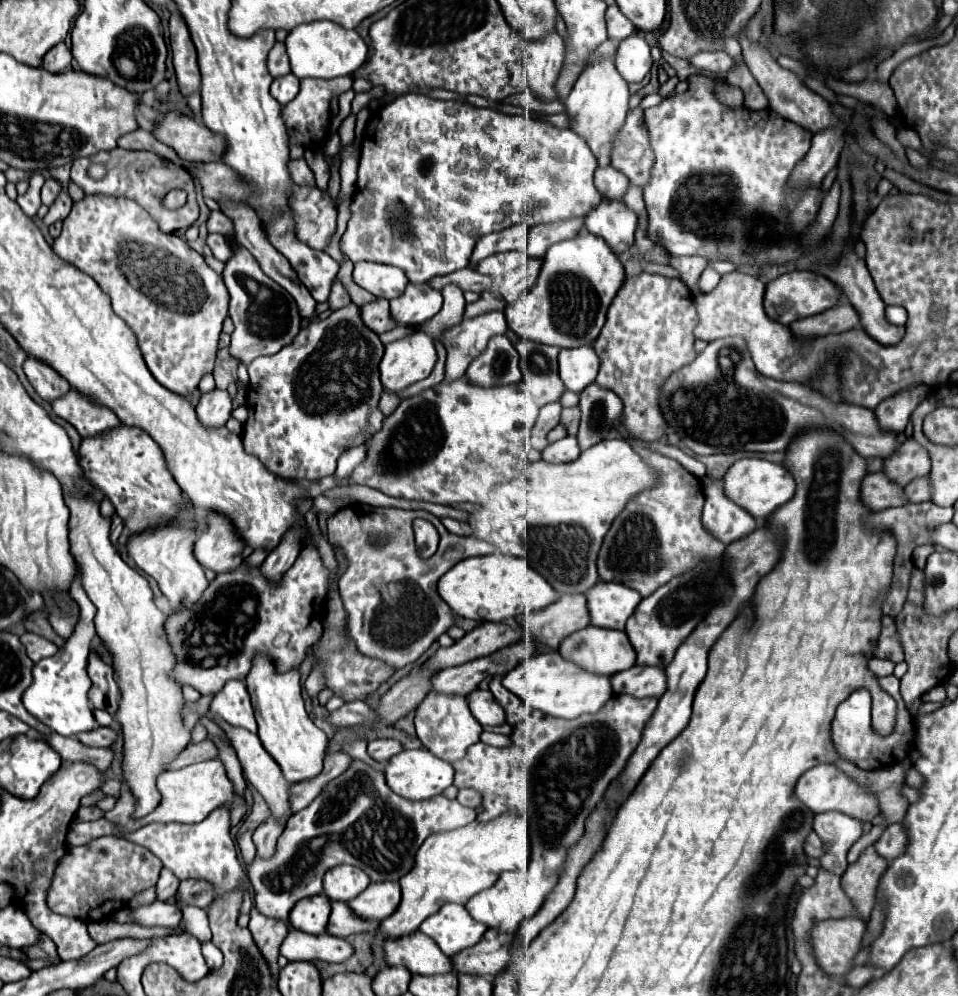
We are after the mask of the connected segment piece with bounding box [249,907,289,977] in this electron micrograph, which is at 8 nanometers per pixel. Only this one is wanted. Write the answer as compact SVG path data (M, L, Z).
M257 907L251 909L251 921L249 921L249 931L253 933L253 939L257 947L261 949L263 957L269 961L273 977L277 977L279 967L277 967L277 957L279 957L279 947L287 935L287 921L273 921L273 917L265 917L259 913Z

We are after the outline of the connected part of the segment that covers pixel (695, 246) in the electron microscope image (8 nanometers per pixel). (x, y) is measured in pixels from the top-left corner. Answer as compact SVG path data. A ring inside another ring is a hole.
M693 75L689 77L689 91L673 95L669 99L663 99L659 105L645 109L645 123L647 123L647 131L649 131L649 139L651 139L651 149L655 153L655 165L651 169L651 179L649 185L645 187L645 207L649 213L649 239L661 247L667 249L667 253L671 253L673 257L683 257L683 255L699 255L705 257L709 261L731 261L737 267L743 265L751 265L751 267L765 267L765 265L785 265L789 261L797 261L807 253L817 251L821 245L815 247L805 247L801 243L801 235L807 233L807 229L815 223L817 213L821 209L821 201L823 201L823 189L821 185L811 185L805 189L789 189L789 179L791 179L791 171L795 169L795 165L807 155L809 147L811 147L811 137L813 133L809 133L807 129L779 117L777 113L773 113L771 109L765 111L749 111L745 107L737 107L737 109L729 109L725 105L721 105L715 95L713 95L713 79L705 77L705 75Z

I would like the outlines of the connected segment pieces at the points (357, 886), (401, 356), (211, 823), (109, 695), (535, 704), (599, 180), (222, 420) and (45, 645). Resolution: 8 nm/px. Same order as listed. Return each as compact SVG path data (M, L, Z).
M337 865L323 877L325 895L331 901L351 901L361 891L365 891L369 883L369 877L353 865Z
M415 329L407 337L385 345L385 355L379 363L381 383L389 391L403 391L405 387L429 377L437 363L435 341Z
M221 805L207 819L193 825L183 823L149 823L133 833L127 833L125 839L147 847L155 853L167 869L171 869L179 879L205 879L215 889L215 899L221 899L227 893L247 893L251 889L251 881L243 871L237 849L231 839L231 807Z
M91 651L89 655L89 665L87 673L93 681L91 691L89 691L89 701L95 709L103 709L111 715L117 713L119 709L119 699L121 699L121 689L113 679L113 669L109 663L105 663L97 653Z
M557 651L539 653L519 663L501 681L511 693L521 697L531 709L539 709L547 715L561 719L577 719L583 713L597 713L613 695L607 675L597 675L565 661Z
M611 165L595 171L595 187L605 199L623 199L629 179L623 173L617 173Z
M213 389L211 393L201 395L201 401L197 405L197 417L203 427L219 429L227 423L231 417L231 397L227 391Z
M23 633L21 635L21 643L25 645L27 655L29 655L29 659L33 663L37 663L41 659L47 659L47 657L53 657L59 651L59 647L55 643L47 641L45 637L39 637L35 633Z

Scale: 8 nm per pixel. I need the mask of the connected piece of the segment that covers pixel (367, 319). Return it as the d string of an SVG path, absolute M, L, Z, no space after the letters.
M375 299L373 303L367 303L361 307L361 319L363 323L375 331L375 333L385 333L395 327L389 315L389 301L387 299Z

